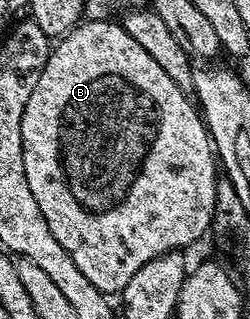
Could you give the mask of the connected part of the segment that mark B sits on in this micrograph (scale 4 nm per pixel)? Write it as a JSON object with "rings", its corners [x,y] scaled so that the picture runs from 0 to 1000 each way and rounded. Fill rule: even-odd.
{"rings":[[[428,56],[324,69],[320,82],[212,144],[208,169],[168,216],[168,241],[152,241],[152,266],[136,266],[120,317],[104,317],[104,354],[88,354],[88,505],[104,517],[104,580],[120,580],[136,630],[152,630],[152,655],[168,655],[168,680],[184,680],[200,730],[216,730],[232,768],[280,793],[280,818],[312,831],[344,881],[360,881],[376,906],[448,931],[460,912],[464,922],[492,915],[520,868],[536,868],[568,831],[684,787],[732,790],[736,774],[792,759],[840,724],[864,627],[872,489],[848,426],[816,392],[816,364],[760,307],[756,288],[680,248],[664,216],[648,216],[648,204],[632,204],[632,191],[616,191],[616,179],[600,179],[600,166],[584,166],[584,154],[536,129],[536,116],[520,116],[520,103],[504,103],[492,78],[432,69]]]}

